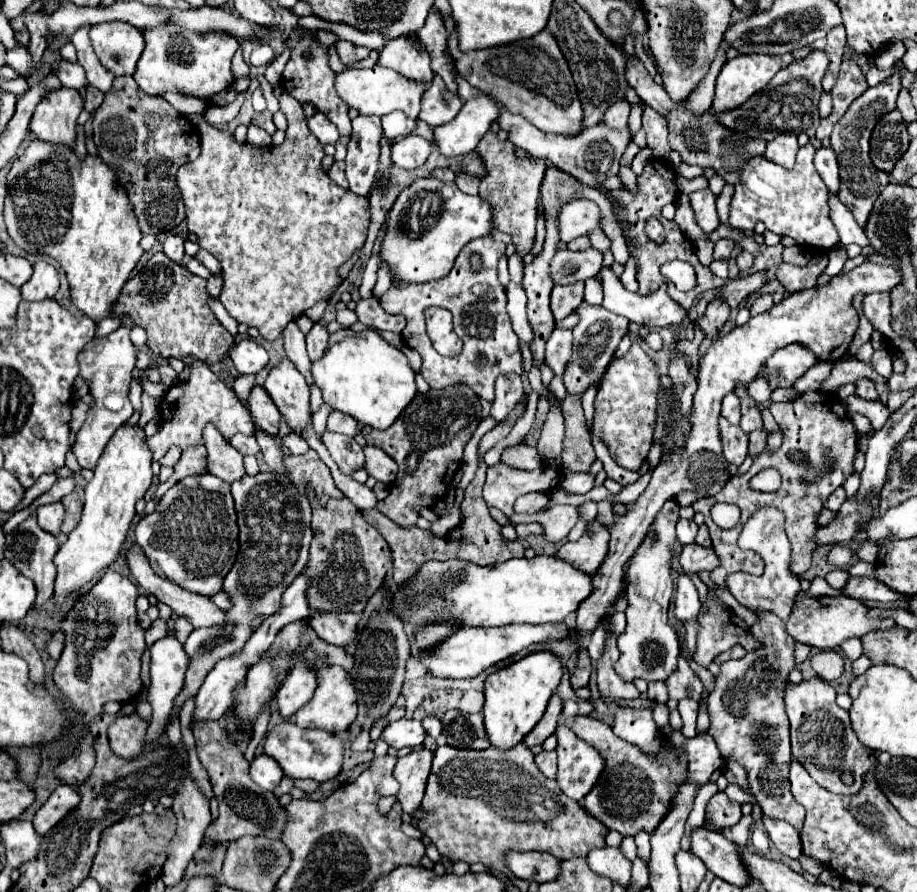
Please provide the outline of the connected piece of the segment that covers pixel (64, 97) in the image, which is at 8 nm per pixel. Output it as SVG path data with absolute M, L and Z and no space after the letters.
M67 87L53 91L35 107L31 119L31 133L35 139L65 147L75 147L77 117L83 111L83 99L77 91Z

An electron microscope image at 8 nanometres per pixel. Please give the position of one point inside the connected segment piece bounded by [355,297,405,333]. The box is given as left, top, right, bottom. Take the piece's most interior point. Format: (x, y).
(369, 312)

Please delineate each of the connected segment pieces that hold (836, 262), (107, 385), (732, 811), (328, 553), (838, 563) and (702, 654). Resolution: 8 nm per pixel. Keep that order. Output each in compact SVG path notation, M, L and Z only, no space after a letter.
M839 245L839 247L831 249L827 255L829 255L829 265L827 265L825 273L827 273L827 275L831 275L831 277L835 277L837 273L841 273L841 269L843 269L845 261L849 259L849 257L847 257L847 251L845 251L845 247L843 247L843 245Z
M121 315L121 327L113 333L109 333L103 339L95 339L83 347L79 353L79 367L81 367L81 377L89 383L91 395L95 399L95 405L89 411L87 421L77 433L77 439L71 447L75 459L79 461L81 467L93 469L97 465L97 459L103 455L105 445L113 437L113 433L133 415L133 407L129 403L129 381L131 381L131 371L135 369L135 353L137 349L133 347L129 333L135 327L133 319L129 315Z
M719 791L711 797L705 817L715 827L731 827L741 819L741 805L731 801L725 791Z
M347 497L329 501L325 507L319 507L319 503L311 505L313 541L307 563L307 567L315 571L315 583L311 583L311 591L307 591L311 611L361 613L367 599L381 587L387 571L393 567L391 549L379 531L361 517L361 511Z
M833 545L829 555L827 555L827 561L829 565L833 567L845 567L853 563L853 557L855 557L855 551L851 547L845 547L845 545Z
M709 599L707 605L709 611L699 613L701 629L697 639L697 651L693 655L693 661L697 665L707 669L719 653L725 653L737 643L743 645L747 651L759 647L759 643L751 635L751 629L729 607L723 607L713 599Z

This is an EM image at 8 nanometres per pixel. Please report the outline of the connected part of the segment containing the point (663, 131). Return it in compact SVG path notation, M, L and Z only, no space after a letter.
M639 105L643 109L643 129L647 133L647 145L653 149L655 159L667 159L673 151L669 145L668 124L657 111L653 111L649 105Z

